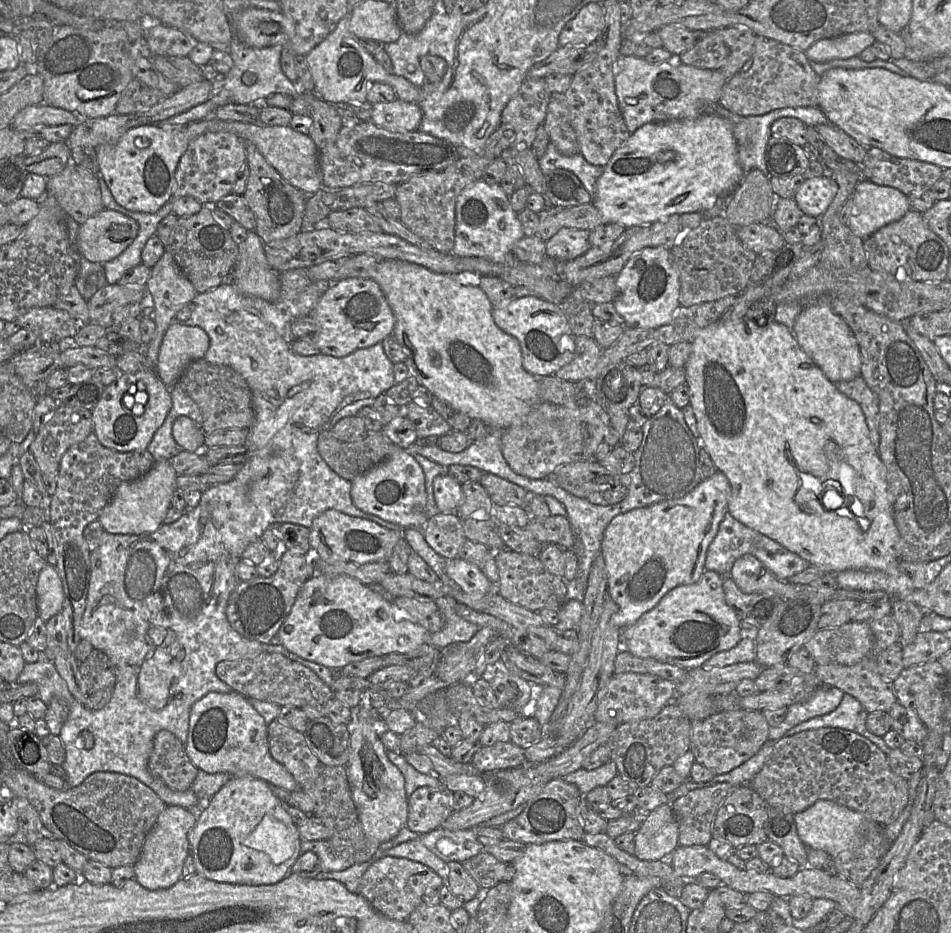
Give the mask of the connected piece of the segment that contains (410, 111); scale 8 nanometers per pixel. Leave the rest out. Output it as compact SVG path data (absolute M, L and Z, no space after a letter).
M396 99L372 104L370 122L393 132L408 133L418 130L422 111L418 104Z

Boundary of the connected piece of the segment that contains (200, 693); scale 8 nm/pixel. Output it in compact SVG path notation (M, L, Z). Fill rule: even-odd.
M296 268L282 271L279 273L279 280L280 297L276 302L268 302L261 298L243 295L232 283L223 283L207 292L197 293L193 300L195 310L191 317L183 322L184 325L198 326L202 328L209 336L209 348L203 357L205 360L214 364L230 366L239 372L248 383L252 395L252 407L255 413L255 421L248 429L248 434L244 443L244 446L248 451L248 459L246 462L242 465L241 469L231 481L209 486L204 492L202 492L199 504L193 509L186 509L177 521L170 524L162 524L161 527L155 532L143 533L139 535L111 534L104 530L99 546L90 553L91 578L86 599L86 607L80 626L80 638L89 641L95 649L103 651L112 663L116 675L116 682L113 687L113 693L110 701L99 710L87 709L70 693L65 680L60 676L54 663L45 654L41 653L36 662L25 663L21 674L17 678L17 684L37 684L38 691L36 696L38 696L46 705L49 705L52 699L57 699L67 707L68 716L62 726L59 737L62 740L66 750L66 759L61 766L66 771L65 781L70 787L80 785L94 772L116 772L137 778L142 783L150 787L166 803L166 805L177 805L188 809L193 808L198 803L198 798L193 790L189 789L187 791L176 791L169 788L162 780L152 775L148 768L148 760L153 751L153 740L157 732L163 729L168 730L182 743L186 744L189 730L190 711L193 704L209 692L230 693L233 691L228 684L223 682L216 675L216 665L219 662L224 660L250 658L266 651L266 644L247 639L235 631L231 627L226 616L226 607L229 597L237 584L240 582L236 574L236 568L242 558L242 553L245 548L251 543L261 539L264 531L272 524L293 523L310 528L313 520L318 515L329 509L334 509L350 516L371 520L381 526L384 526L385 528L387 527L387 529L402 532L403 537L403 532L406 528L387 522L376 515L365 513L353 504L351 499L352 482L340 477L336 472L334 472L321 457L318 451L318 437L323 431L331 430L331 428L344 417L357 415L357 412L361 408L365 406L372 406L373 402L380 394L385 393L396 384L393 372L394 363L392 363L385 354L382 342L368 348L358 349L345 357L333 357L325 354L302 356L293 352L291 348L291 344L294 339L291 331L292 322L296 318L311 315L319 299L333 285L333 282L311 281L306 274L306 268ZM82 731L89 731L93 735L94 744L90 749L85 748Z

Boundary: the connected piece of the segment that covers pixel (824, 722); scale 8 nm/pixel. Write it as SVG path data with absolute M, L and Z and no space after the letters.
M845 693L841 703L834 711L796 725L787 731L785 736L792 736L799 732L823 727L842 728L855 731L858 716L863 710L863 706L856 698Z

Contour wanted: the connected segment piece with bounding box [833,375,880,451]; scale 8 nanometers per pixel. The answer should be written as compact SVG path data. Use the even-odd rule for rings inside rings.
M862 375L850 381L833 383L847 397L856 401L864 414L869 435L874 448L878 451L880 435L878 429L879 399L870 389Z

